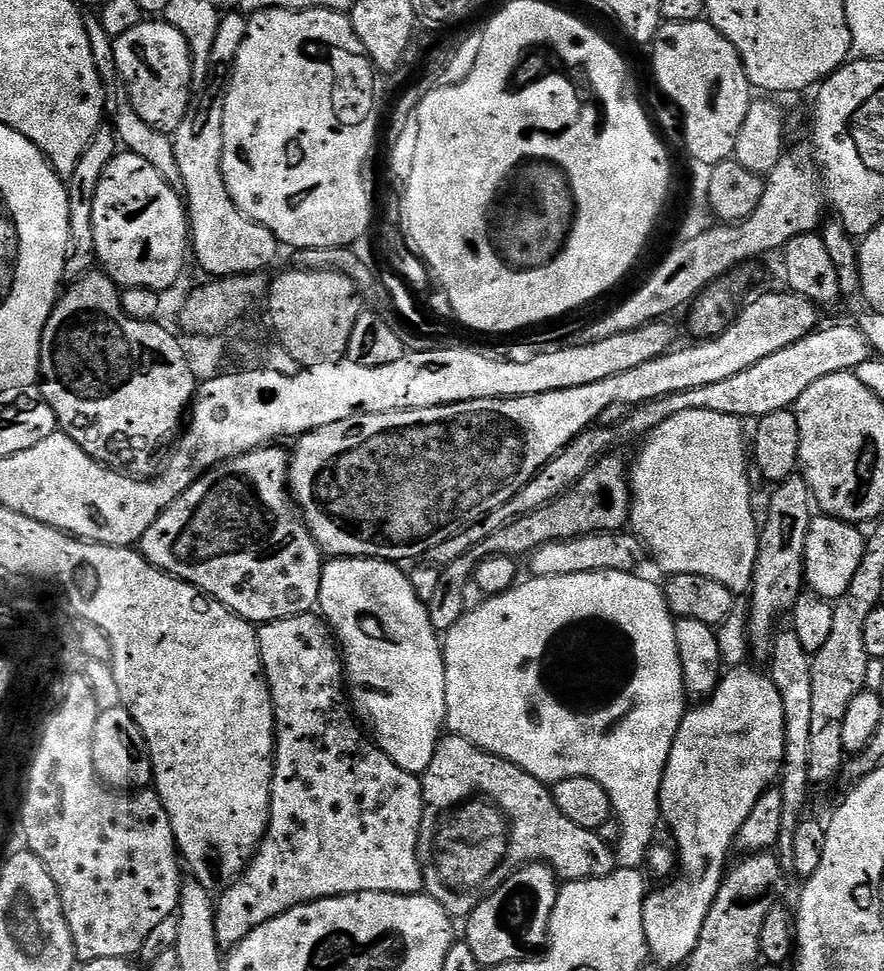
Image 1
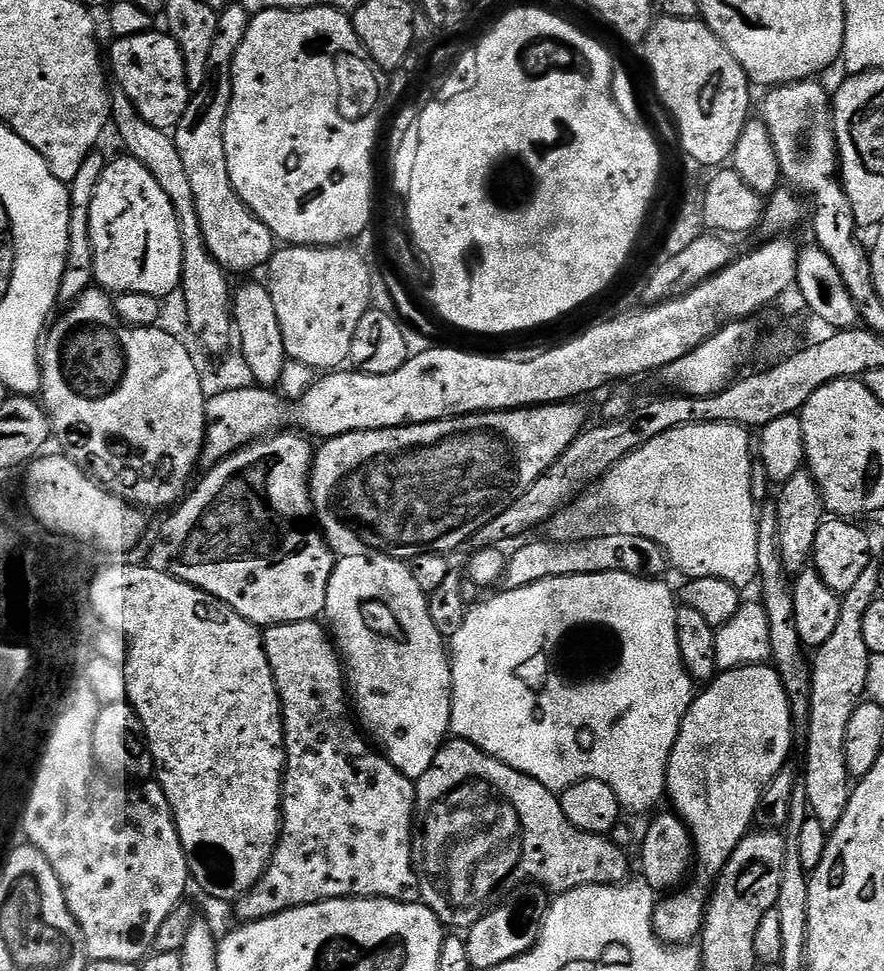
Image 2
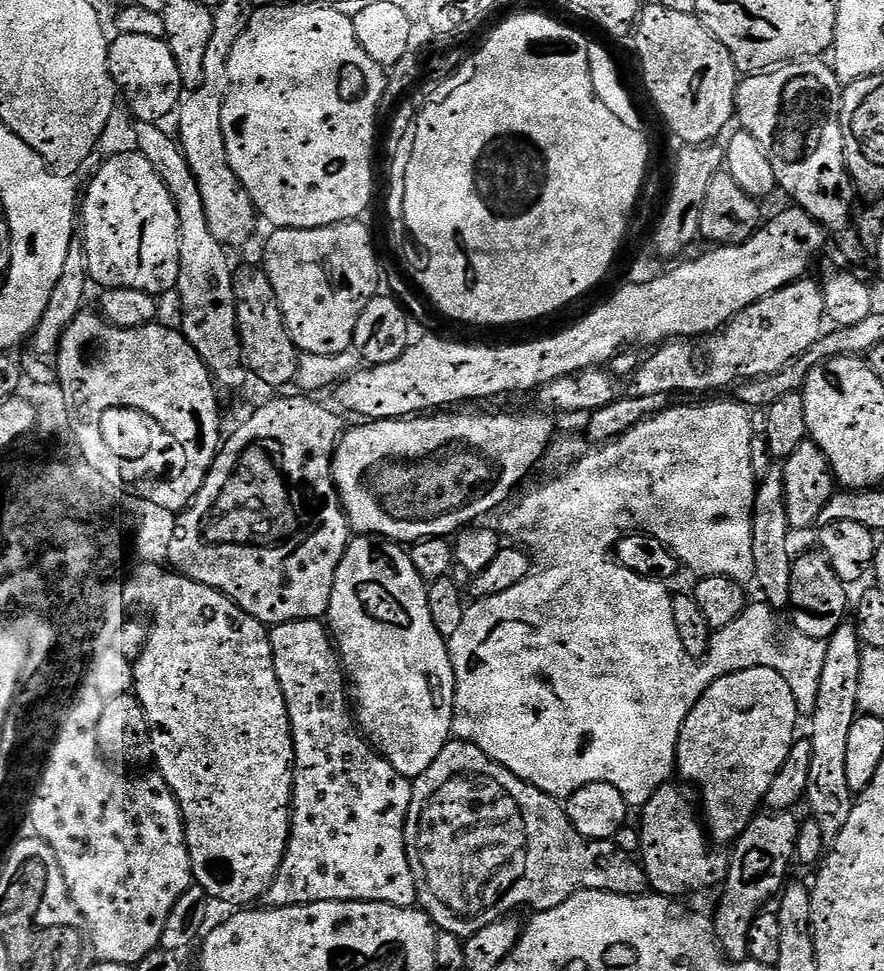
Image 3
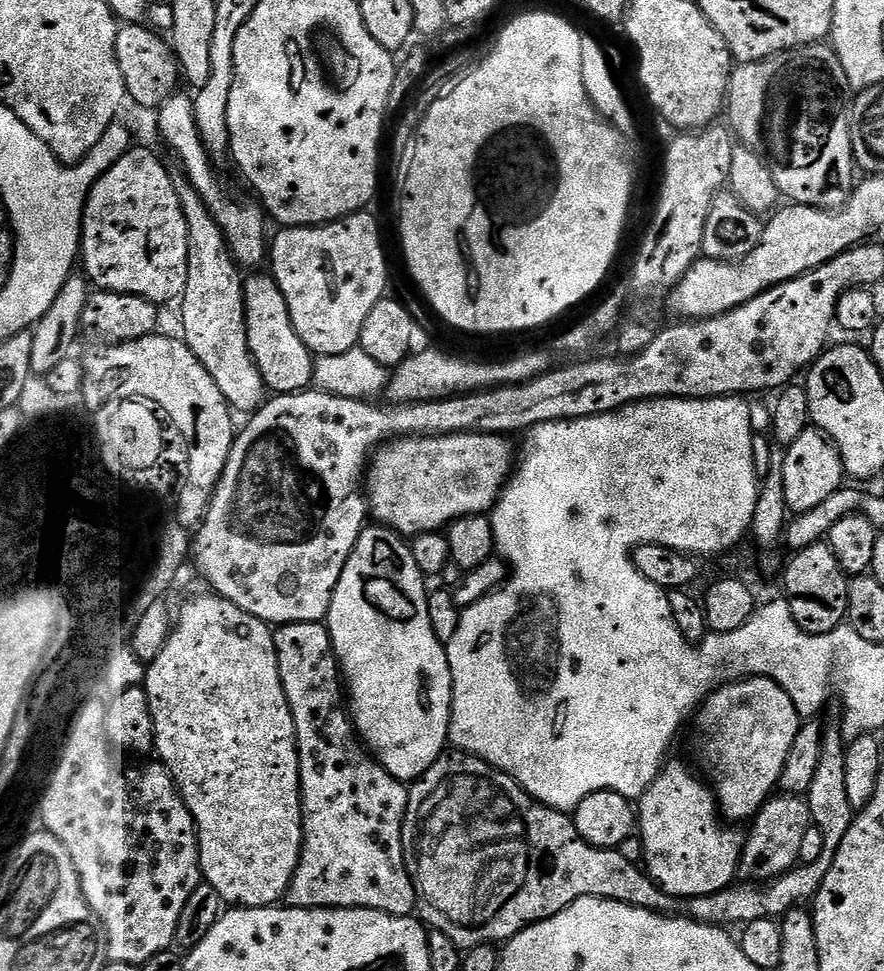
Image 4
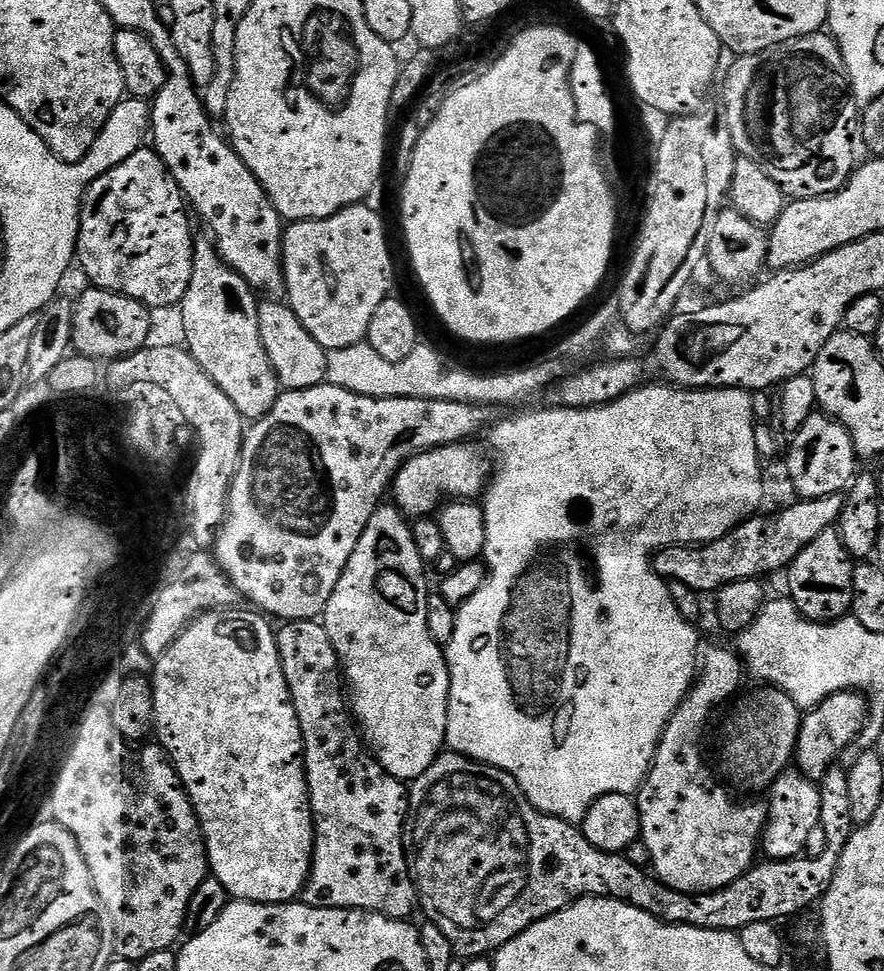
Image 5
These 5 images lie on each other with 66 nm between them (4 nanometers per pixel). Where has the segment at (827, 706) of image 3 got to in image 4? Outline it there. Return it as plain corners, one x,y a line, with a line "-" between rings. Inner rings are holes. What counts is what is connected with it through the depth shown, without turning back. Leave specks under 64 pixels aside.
835,730
835,732
825,731
823,738
824,745
818,762
818,771
814,774
814,782
810,782
810,790
806,793
813,825
818,830
822,830
824,835
822,858
818,858
818,862
800,864
791,872
781,876
778,882
768,882
763,886
756,882
740,882
735,886
725,886
709,896
693,896
685,899
683,915
687,919
713,926
729,926
728,924
743,926
759,920
780,920
792,909
799,909
815,901
826,874
830,874
834,854
838,846
842,846
842,838
846,838
846,830
850,830
854,819
854,809
850,806
850,798
846,795
845,737

